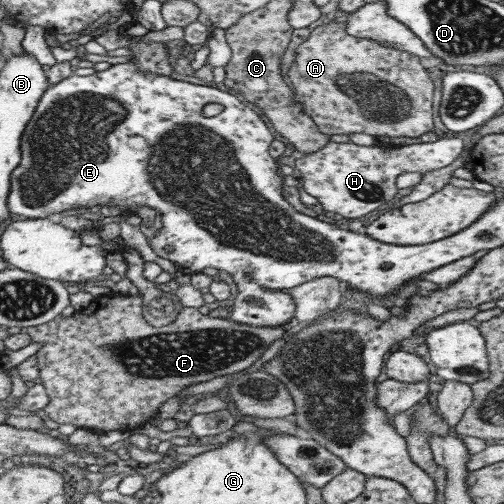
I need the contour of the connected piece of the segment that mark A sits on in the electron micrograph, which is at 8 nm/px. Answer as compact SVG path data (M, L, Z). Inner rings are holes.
M342 19L334 22L329 22L315 27L307 37L307 39L299 44L293 50L293 60L291 65L287 68L287 78L293 86L293 100L297 104L301 104L303 114L307 114L319 132L324 135L331 136L331 134L369 134L375 138L417 138L421 134L433 132L433 122L431 114L431 94L433 94L433 82L427 76L426 69L419 63L419 57L407 53L405 51L397 50L393 47L385 47L373 41L373 39L354 37L345 33L345 23Z

